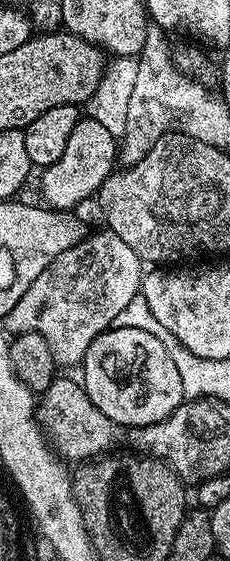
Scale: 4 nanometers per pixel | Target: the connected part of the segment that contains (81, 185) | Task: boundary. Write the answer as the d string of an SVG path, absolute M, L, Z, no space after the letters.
M88 116L78 119L71 130L66 149L58 162L42 171L41 192L48 207L56 211L72 211L83 200L94 197L102 183L114 171L119 146L117 138L110 134L103 125Z

